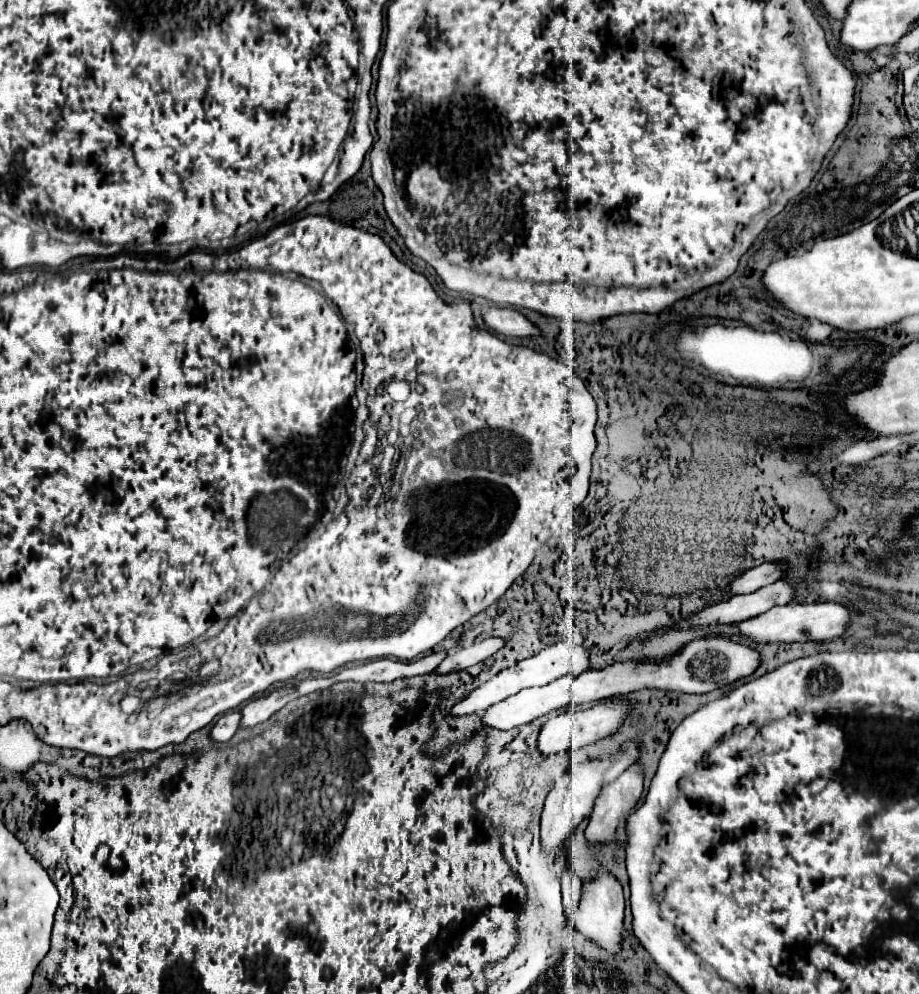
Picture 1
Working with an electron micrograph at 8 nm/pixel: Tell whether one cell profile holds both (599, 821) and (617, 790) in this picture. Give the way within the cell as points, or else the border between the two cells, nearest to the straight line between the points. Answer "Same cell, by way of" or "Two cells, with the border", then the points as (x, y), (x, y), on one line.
Same cell, by way of (599, 818)

